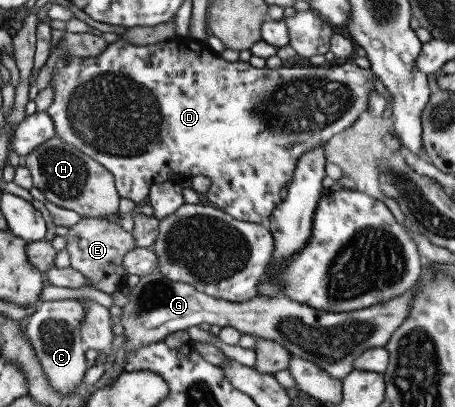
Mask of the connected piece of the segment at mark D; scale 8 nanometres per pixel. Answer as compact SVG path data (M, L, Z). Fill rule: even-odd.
M176 37L175 49L169 43L151 44L145 47L135 47L127 45L120 40L105 46L105 50L97 56L87 58L72 57L69 64L55 67L51 74L51 89L53 89L53 100L46 109L54 127L54 134L68 145L87 155L91 160L97 162L99 166L109 170L114 179L114 186L119 197L126 197L136 205L146 203L146 197L150 185L173 182L179 184L186 179L191 179L194 175L205 175L209 177L212 188L205 192L205 199L210 201L214 207L223 210L237 221L247 223L266 223L275 206L281 201L281 189L287 187L290 181L298 158L307 151L321 148L326 141L329 141L336 133L351 127L354 121L367 109L367 95L369 92L379 89L371 81L372 72L370 69L361 69L353 63L343 63L336 61L332 64L322 66L311 66L301 68L291 64L283 64L277 69L261 68L257 69L248 63L239 60L235 63L228 63L216 55L201 40L193 40L190 37Z

